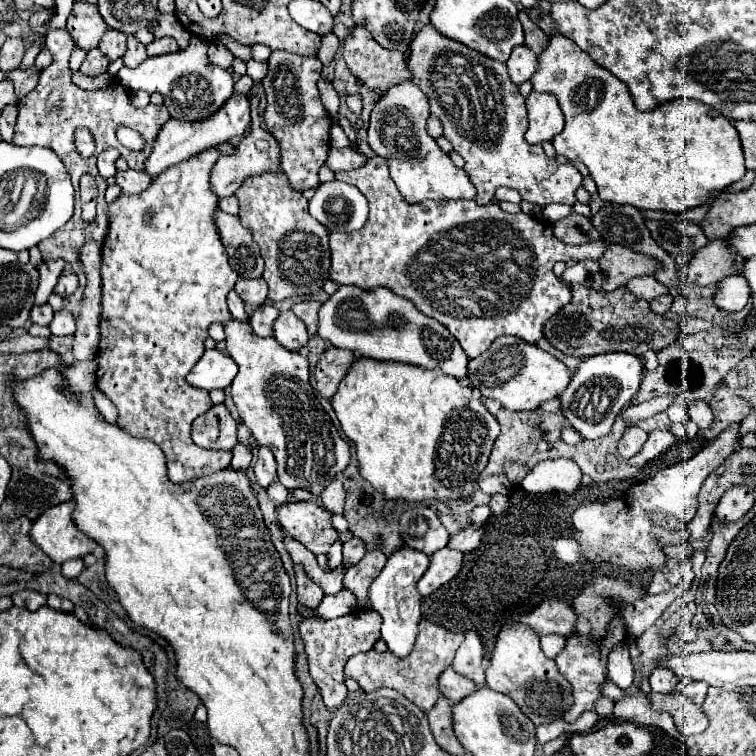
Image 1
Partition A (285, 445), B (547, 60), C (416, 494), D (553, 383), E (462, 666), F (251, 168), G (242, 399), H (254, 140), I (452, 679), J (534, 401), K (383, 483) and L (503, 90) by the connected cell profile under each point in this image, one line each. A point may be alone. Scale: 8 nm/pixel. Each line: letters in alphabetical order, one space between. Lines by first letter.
A G
B
C K
D J
E
F H
I
L

